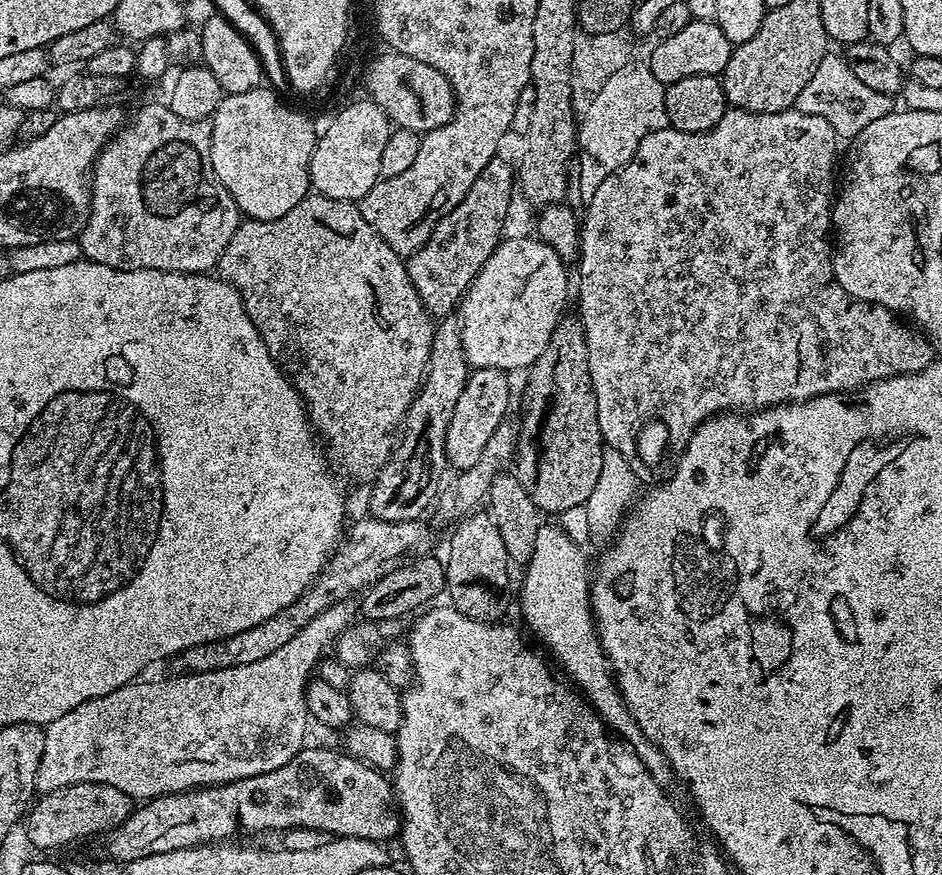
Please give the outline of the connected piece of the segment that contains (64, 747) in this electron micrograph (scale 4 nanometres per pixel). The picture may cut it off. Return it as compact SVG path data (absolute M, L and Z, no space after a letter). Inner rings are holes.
M355 599L340 600L322 614L318 614L318 618L306 622L306 626L302 626L302 630L298 630L298 634L294 634L294 638L290 638L290 642L286 642L286 646L274 650L274 654L270 654L270 658L258 658L258 662L246 662L242 666L223 668L213 672L176 674L171 677L173 680L152 680L149 684L140 684L141 682L124 684L110 694L102 694L98 698L82 702L82 706L74 706L74 710L70 710L70 714L62 714L62 718L50 722L44 728L45 746L43 747L41 761L38 763L35 791L43 794L75 784L109 784L118 790L122 790L122 794L126 794L132 801L143 802L152 800L156 796L165 796L171 792L186 792L190 788L228 784L232 780L266 774L270 770L278 770L278 766L286 766L286 762L290 762L290 758L298 755L301 748L305 747L306 744L304 735L308 732L310 715L305 691L309 679L322 657L329 651L330 645L336 637L343 634L357 619L357 616L358 604Z

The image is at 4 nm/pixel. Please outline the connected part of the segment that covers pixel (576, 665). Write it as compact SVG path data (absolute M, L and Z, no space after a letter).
M544 522L538 530L538 538L534 538L534 550L523 572L524 581L521 584L519 581L518 592L520 588L520 608L529 626L568 671L573 680L571 683L579 689L585 701L592 705L593 712L635 752L654 782L671 785L670 782L674 780L671 762L657 744L642 734L638 722L634 722L634 714L630 714L622 698L612 674L612 665L608 663L608 656L600 645L596 621L592 619L590 560L588 564L583 550L562 529Z

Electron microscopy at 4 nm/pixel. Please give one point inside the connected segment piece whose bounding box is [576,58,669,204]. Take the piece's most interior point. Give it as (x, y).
(631, 104)

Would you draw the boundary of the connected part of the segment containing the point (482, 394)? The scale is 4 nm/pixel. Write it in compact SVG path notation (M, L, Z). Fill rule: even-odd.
M472 368L466 378L466 386L462 386L462 394L458 397L458 403L454 406L454 415L450 417L450 430L446 430L446 450L444 459L456 470L463 470L474 466L478 458L482 458L482 450L486 450L486 442L494 435L494 430L509 415L508 403L512 400L512 388L508 385L509 373L500 368Z

